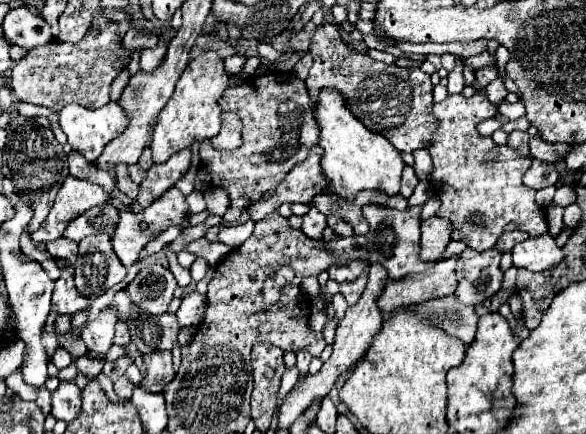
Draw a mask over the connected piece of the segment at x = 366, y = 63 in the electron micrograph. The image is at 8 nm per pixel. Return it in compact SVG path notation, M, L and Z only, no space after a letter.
M335 23L317 27L309 53L313 65L305 85L311 95L311 105L317 105L317 93L321 89L335 89L343 93L349 111L361 119L369 131L381 133L401 153L413 153L415 149L427 149L431 145L433 133L437 131L437 117L433 117L433 85L427 73L419 67L407 69L373 61L367 53L347 45Z

